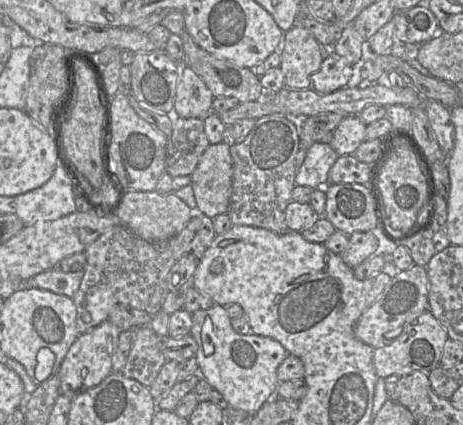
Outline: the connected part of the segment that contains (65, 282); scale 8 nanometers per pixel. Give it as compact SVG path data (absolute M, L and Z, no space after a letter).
M55 267L24 281L22 288L38 288L73 298L83 276L83 271L65 273Z

